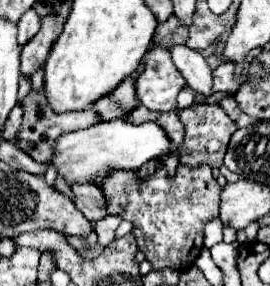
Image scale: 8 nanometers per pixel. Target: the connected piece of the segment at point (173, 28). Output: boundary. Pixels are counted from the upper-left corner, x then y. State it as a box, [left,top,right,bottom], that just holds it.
[154,16,188,48]

